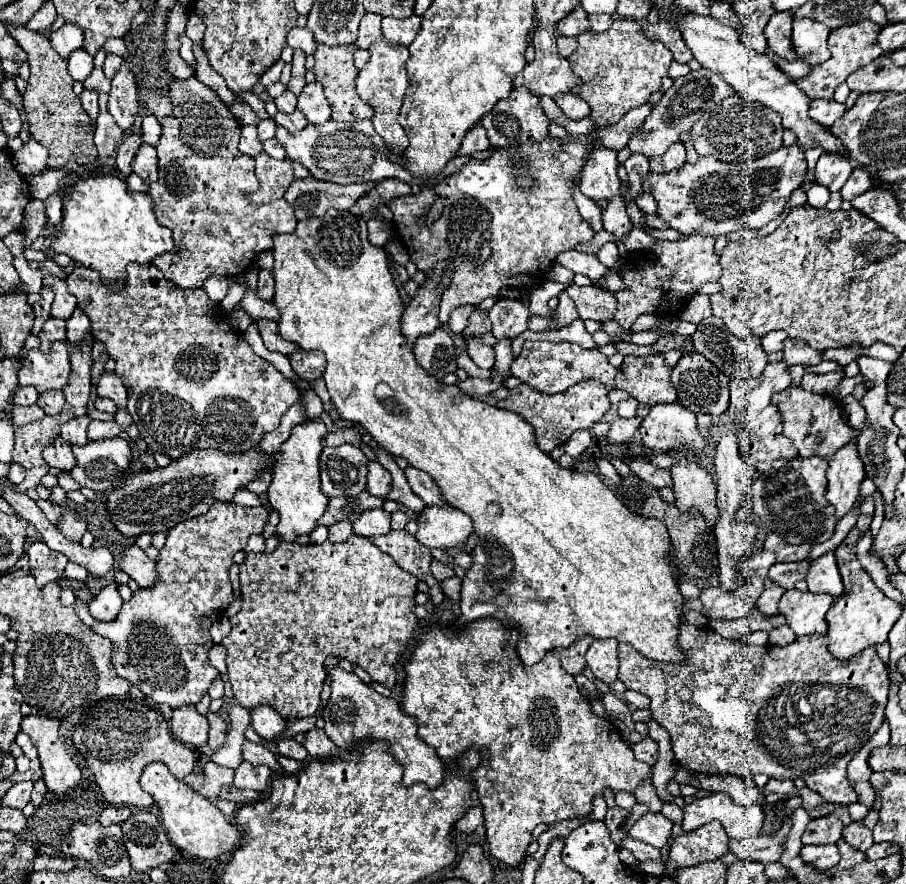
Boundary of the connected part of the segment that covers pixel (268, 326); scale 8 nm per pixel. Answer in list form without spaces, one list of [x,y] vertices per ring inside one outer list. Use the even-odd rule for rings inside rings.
[[[259,319],[259,321],[255,321],[255,325],[257,325],[257,329],[261,333],[261,339],[263,339],[263,343],[265,343],[265,347],[269,351],[279,351],[283,355],[289,355],[289,353],[293,353],[293,351],[299,349],[295,343],[291,343],[287,339],[281,339],[275,321],[271,321],[271,319]]]

